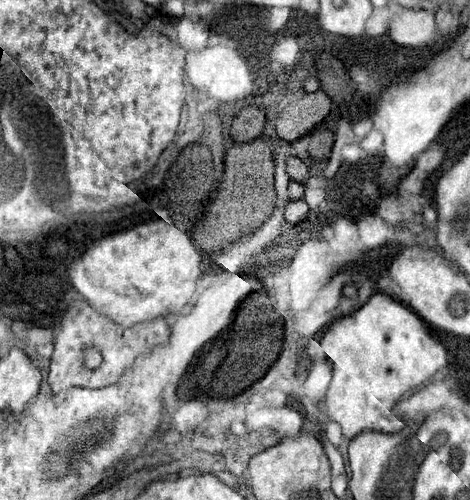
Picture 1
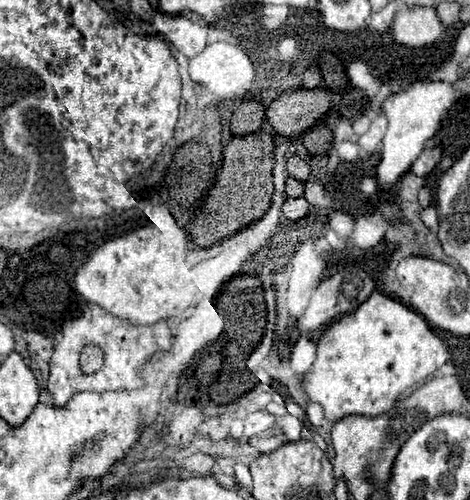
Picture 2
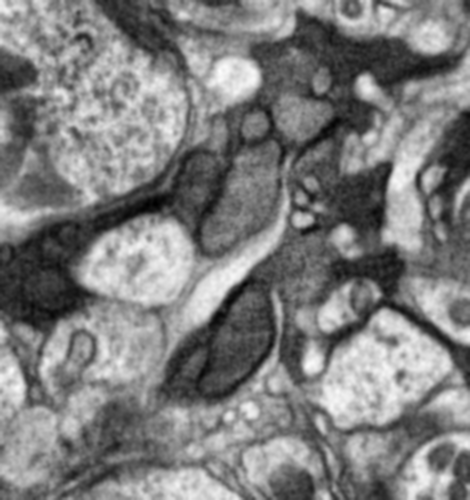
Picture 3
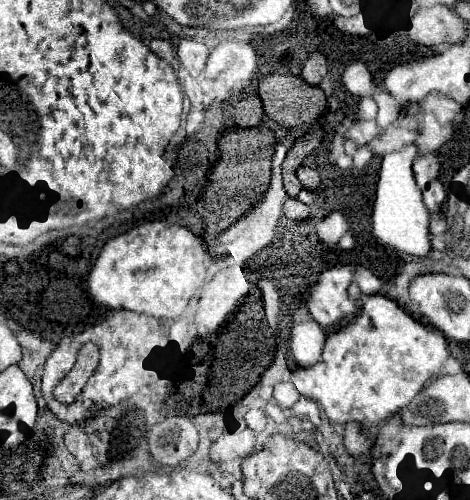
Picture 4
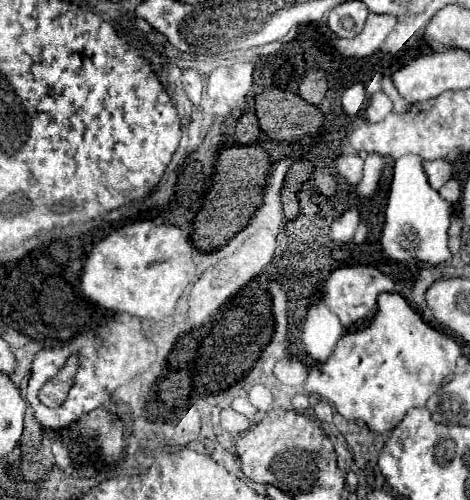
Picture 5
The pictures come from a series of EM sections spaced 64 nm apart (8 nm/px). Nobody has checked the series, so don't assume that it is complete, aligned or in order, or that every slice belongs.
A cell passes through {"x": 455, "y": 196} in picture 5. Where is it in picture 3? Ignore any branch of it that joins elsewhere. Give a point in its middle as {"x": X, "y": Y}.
{"x": 436, "y": 207}

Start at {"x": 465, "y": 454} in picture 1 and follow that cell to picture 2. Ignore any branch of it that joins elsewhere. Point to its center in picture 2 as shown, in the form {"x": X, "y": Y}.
{"x": 436, "y": 469}

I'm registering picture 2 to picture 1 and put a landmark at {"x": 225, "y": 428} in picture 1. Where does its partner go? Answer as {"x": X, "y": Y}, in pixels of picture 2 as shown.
{"x": 226, "y": 431}

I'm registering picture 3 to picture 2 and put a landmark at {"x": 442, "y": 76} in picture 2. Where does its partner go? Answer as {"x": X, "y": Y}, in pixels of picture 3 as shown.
{"x": 451, "y": 87}

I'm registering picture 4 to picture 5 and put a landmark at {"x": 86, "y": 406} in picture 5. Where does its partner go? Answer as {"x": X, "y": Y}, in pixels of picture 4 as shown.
{"x": 99, "y": 405}

